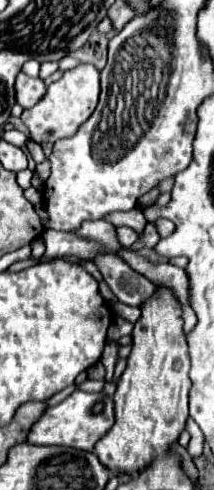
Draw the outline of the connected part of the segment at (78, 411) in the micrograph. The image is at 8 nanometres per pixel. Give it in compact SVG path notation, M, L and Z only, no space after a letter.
M74 390L66 400L58 406L46 408L44 414L32 424L28 432L28 444L36 446L70 446L78 450L92 452L96 442L114 426L114 402L106 394L90 394L82 390Z

